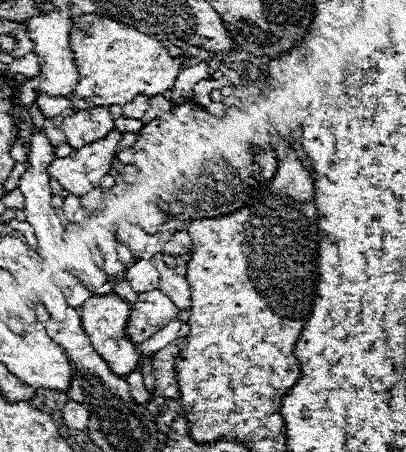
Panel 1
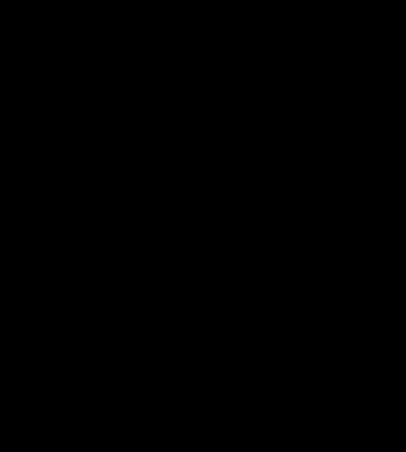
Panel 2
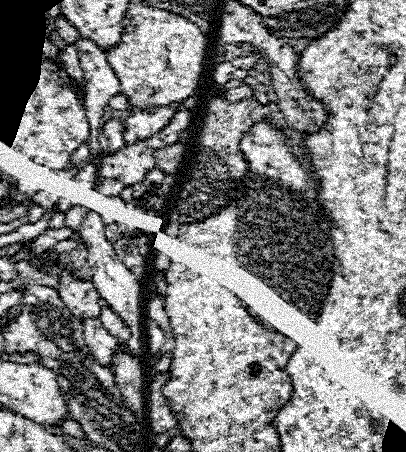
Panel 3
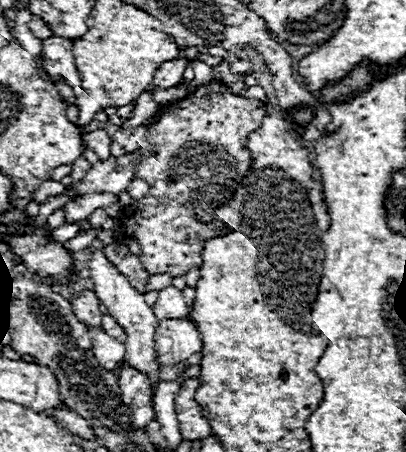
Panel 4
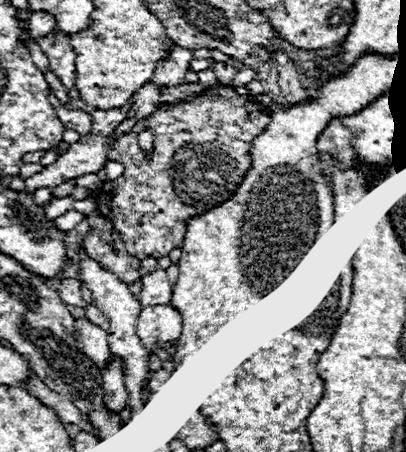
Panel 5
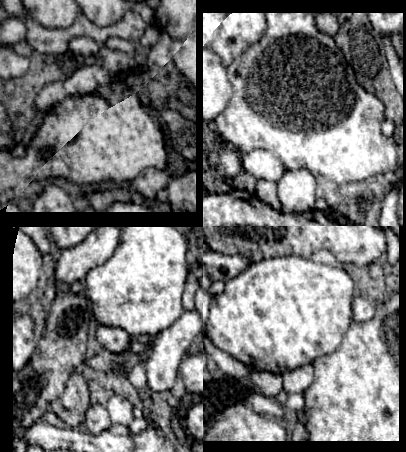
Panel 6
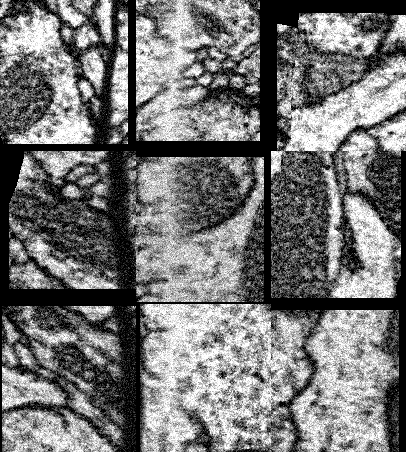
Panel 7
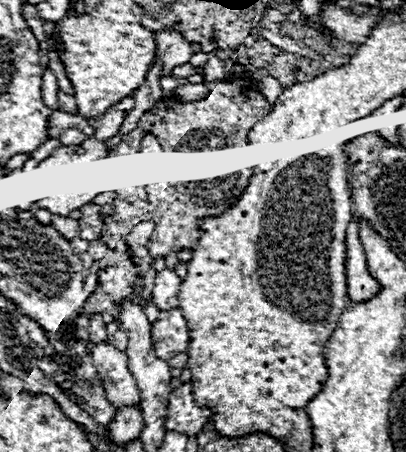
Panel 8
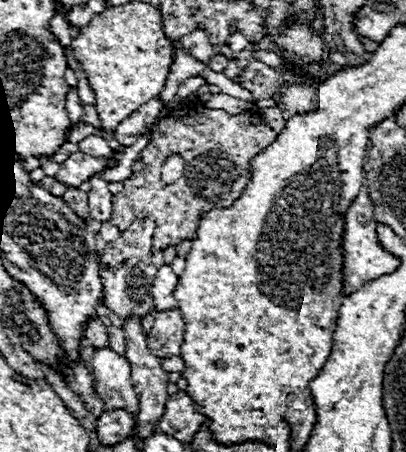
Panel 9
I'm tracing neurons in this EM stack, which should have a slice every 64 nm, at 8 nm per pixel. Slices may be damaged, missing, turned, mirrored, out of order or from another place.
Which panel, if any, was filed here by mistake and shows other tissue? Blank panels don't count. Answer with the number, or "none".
6

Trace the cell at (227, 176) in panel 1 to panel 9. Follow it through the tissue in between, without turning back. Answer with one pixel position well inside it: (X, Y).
(219, 148)

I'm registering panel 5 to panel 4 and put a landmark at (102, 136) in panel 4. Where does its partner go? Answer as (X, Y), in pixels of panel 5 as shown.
(82, 116)

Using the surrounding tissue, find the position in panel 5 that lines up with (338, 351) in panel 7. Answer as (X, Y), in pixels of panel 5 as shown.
(349, 364)

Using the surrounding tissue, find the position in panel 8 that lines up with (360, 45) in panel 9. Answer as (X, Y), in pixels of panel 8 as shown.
(342, 48)

